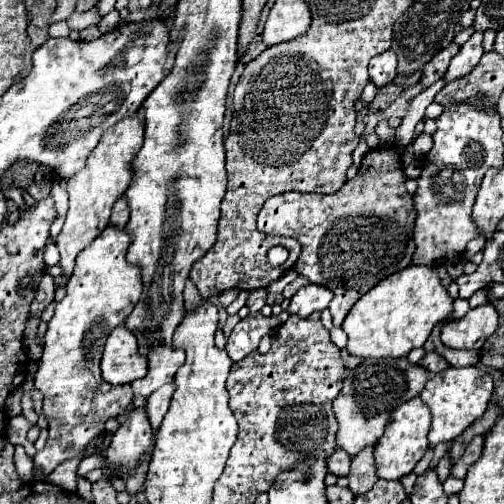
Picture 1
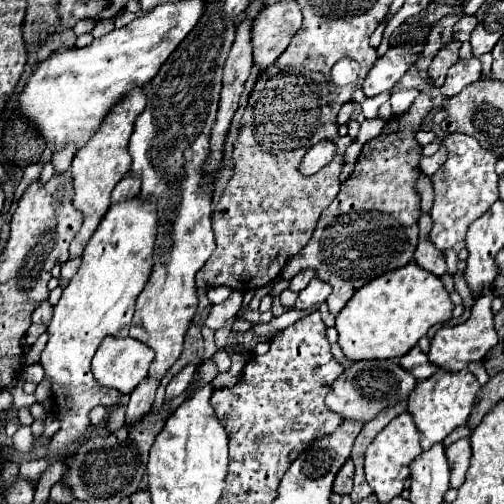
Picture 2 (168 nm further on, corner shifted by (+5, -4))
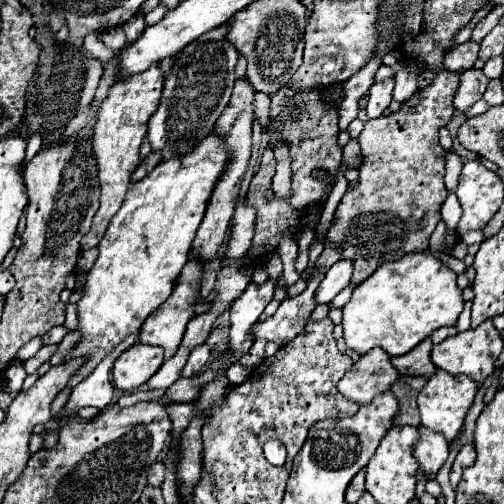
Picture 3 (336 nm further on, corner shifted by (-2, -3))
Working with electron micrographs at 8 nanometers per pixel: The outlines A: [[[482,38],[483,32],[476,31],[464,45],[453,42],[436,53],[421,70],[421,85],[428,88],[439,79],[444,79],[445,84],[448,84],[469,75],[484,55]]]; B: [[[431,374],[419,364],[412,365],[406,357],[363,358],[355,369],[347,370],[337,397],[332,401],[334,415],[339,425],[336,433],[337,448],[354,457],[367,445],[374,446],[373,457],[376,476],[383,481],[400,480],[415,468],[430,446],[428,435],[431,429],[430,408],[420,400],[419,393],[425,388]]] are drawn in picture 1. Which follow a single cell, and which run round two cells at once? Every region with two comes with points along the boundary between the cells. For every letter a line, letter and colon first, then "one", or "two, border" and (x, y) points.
A: two, border (461, 46), (449, 61), (443, 78)
B: two, border (418, 396), (413, 396), (403, 402), (390, 415), (390, 420), (374, 446)

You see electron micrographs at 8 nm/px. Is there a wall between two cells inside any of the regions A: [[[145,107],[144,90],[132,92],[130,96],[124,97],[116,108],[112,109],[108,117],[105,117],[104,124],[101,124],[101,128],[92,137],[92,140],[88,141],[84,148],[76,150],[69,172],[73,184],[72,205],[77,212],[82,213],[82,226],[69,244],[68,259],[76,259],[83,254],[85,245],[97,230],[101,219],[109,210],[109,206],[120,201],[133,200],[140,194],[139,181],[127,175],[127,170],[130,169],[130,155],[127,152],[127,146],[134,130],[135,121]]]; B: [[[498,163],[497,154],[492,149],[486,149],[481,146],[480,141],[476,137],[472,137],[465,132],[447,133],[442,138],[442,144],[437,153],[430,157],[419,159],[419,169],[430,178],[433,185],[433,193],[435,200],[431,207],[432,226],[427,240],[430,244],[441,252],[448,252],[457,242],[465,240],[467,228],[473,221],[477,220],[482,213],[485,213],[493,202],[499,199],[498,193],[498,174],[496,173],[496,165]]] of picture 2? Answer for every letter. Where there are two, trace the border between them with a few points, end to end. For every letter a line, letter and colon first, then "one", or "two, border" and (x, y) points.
A: two, border (127, 175), (112, 189), (110, 194), (110, 201), (112, 203)
B: two, border (442, 143), (446, 156), (440, 166), (429, 177)

